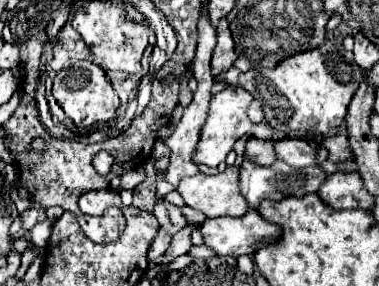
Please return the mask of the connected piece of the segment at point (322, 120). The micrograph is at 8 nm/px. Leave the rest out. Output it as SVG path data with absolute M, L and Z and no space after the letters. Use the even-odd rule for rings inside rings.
M326 40L316 50L306 50L284 58L280 66L272 70L228 70L216 80L226 80L228 84L238 84L248 90L260 104L266 116L266 122L280 132L330 132L344 122L346 108L362 82L362 70L356 66L352 52L346 52L340 44ZM292 112L292 116L290 116Z

